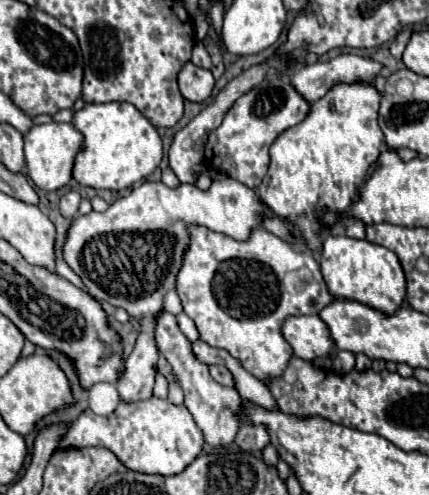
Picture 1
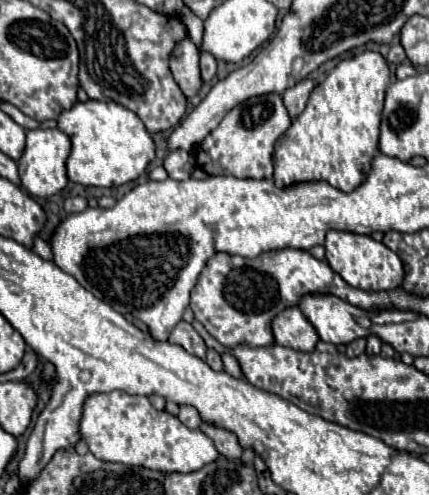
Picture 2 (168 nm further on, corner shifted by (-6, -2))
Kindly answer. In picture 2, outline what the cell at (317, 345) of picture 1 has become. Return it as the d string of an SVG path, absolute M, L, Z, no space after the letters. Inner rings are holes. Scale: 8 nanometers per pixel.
M288 307L272 319L272 335L276 343L294 347L296 351L310 351L310 347L318 343L314 327L310 327L308 319L302 315L302 311L298 311L298 307Z

